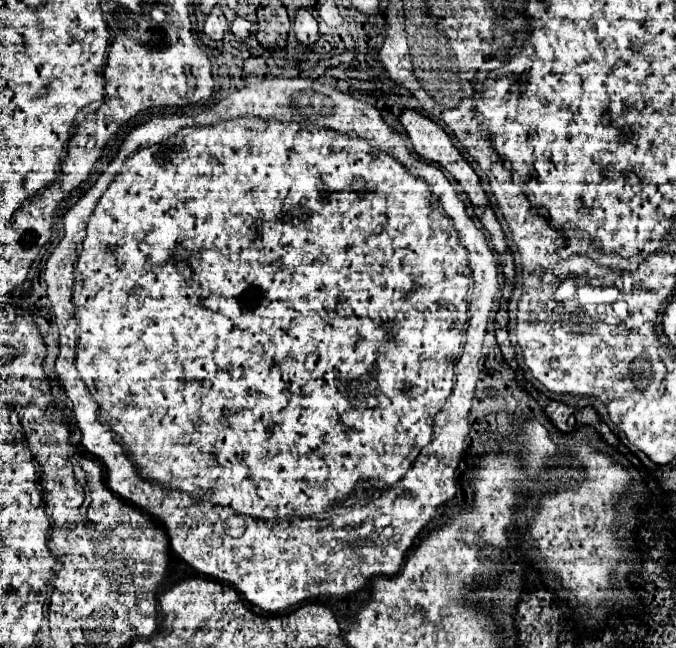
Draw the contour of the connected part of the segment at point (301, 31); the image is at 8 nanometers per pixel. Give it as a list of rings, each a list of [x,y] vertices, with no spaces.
[[[298,8],[296,10],[296,18],[294,18],[294,32],[296,32],[296,38],[308,46],[308,44],[314,44],[320,36],[318,32],[318,22],[314,20],[314,16],[306,10],[306,8]]]

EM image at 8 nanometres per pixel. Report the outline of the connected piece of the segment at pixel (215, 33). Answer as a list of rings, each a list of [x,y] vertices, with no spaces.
[[[214,6],[212,12],[206,16],[206,22],[204,22],[204,32],[212,38],[212,40],[222,40],[224,34],[228,30],[228,22],[222,14],[222,8],[220,6]]]

